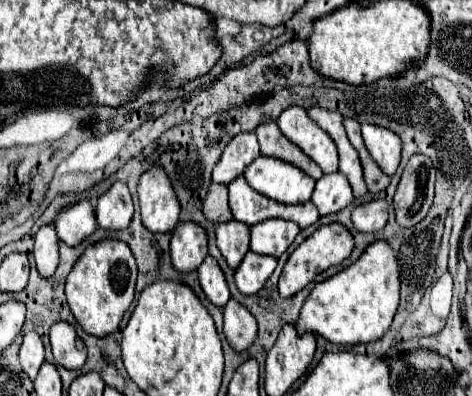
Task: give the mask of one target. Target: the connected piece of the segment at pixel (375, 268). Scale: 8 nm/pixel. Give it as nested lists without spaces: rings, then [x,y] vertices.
[[[373,242],[361,258],[339,274],[315,284],[301,306],[295,330],[301,334],[313,332],[329,342],[355,346],[359,342],[379,340],[399,306],[399,270],[395,252],[387,242]]]

